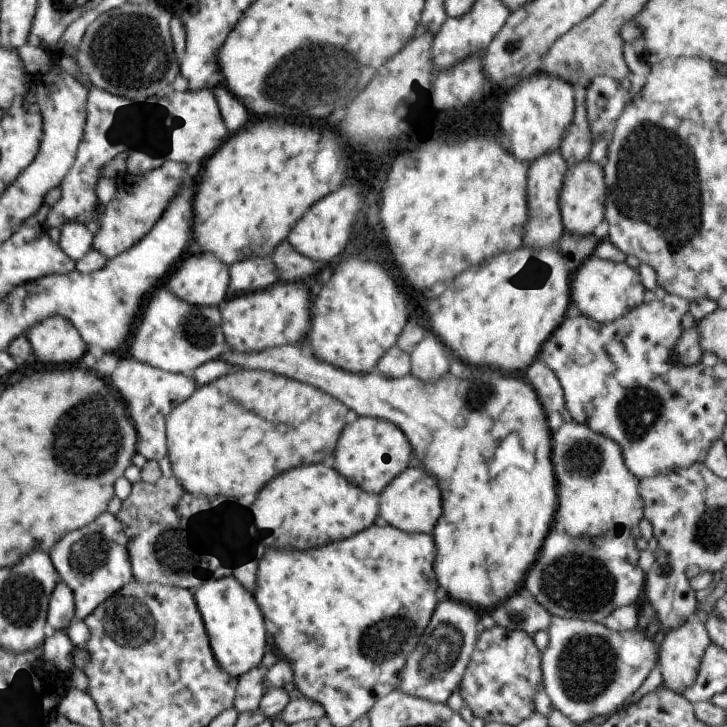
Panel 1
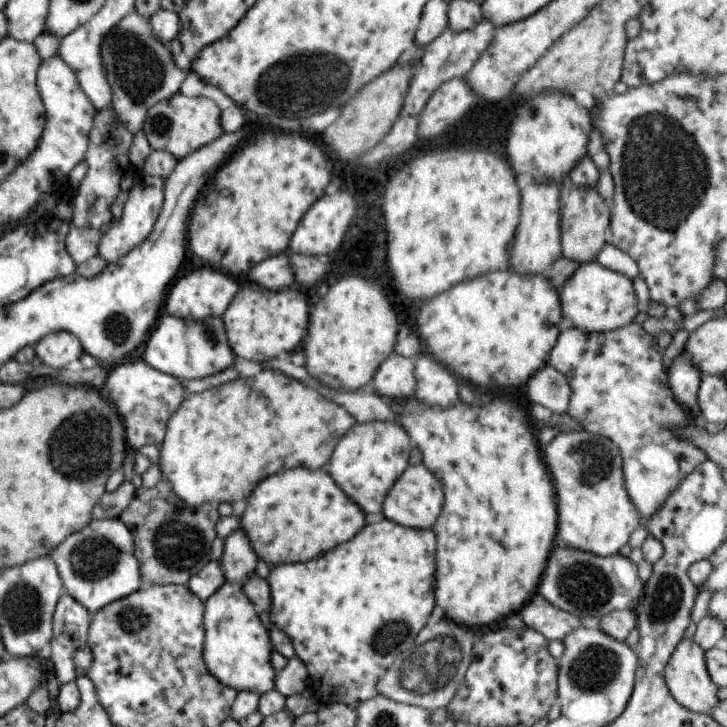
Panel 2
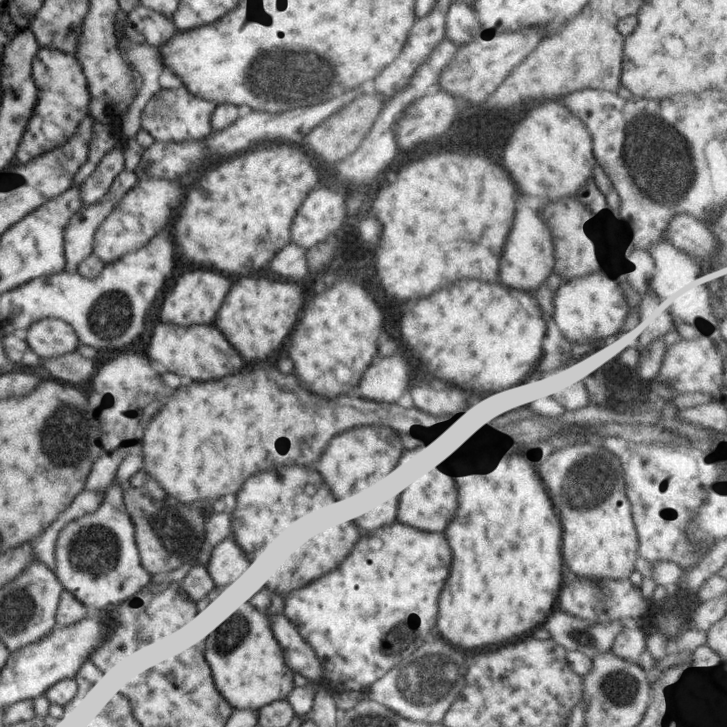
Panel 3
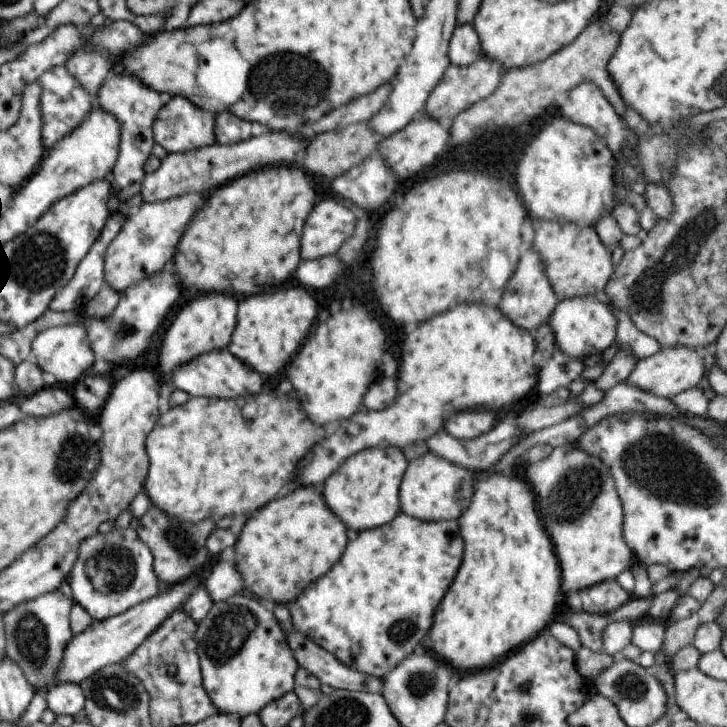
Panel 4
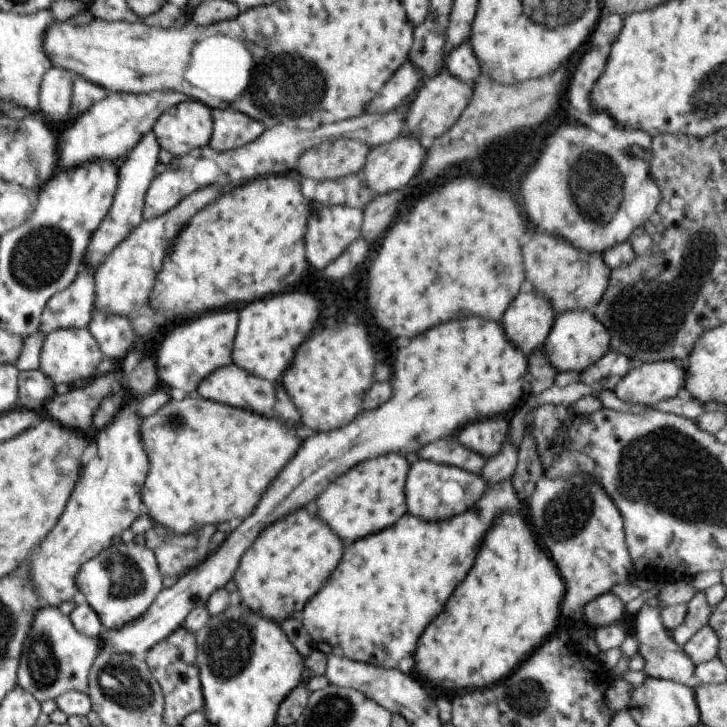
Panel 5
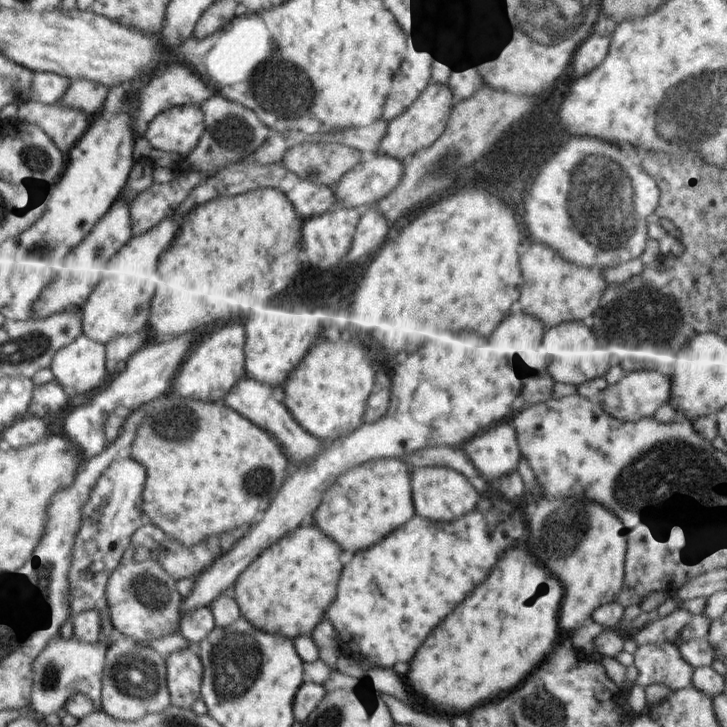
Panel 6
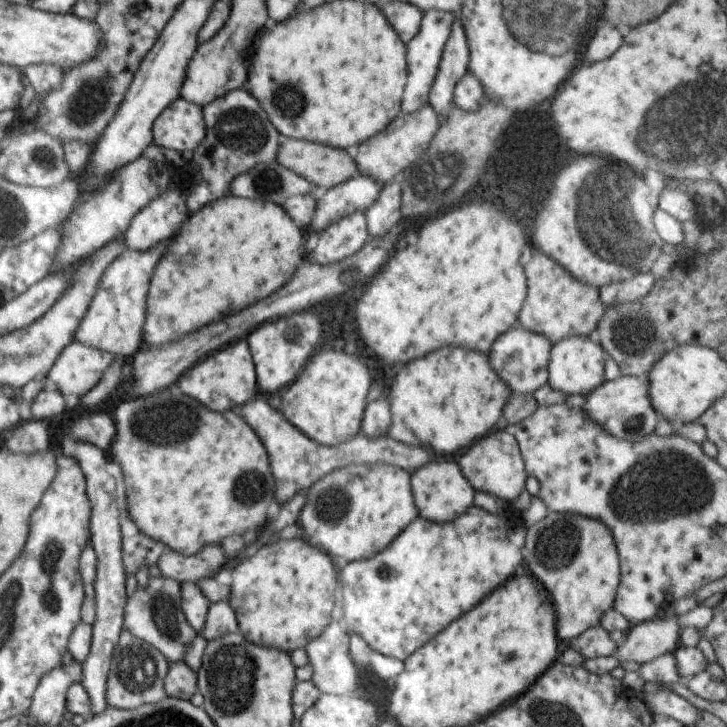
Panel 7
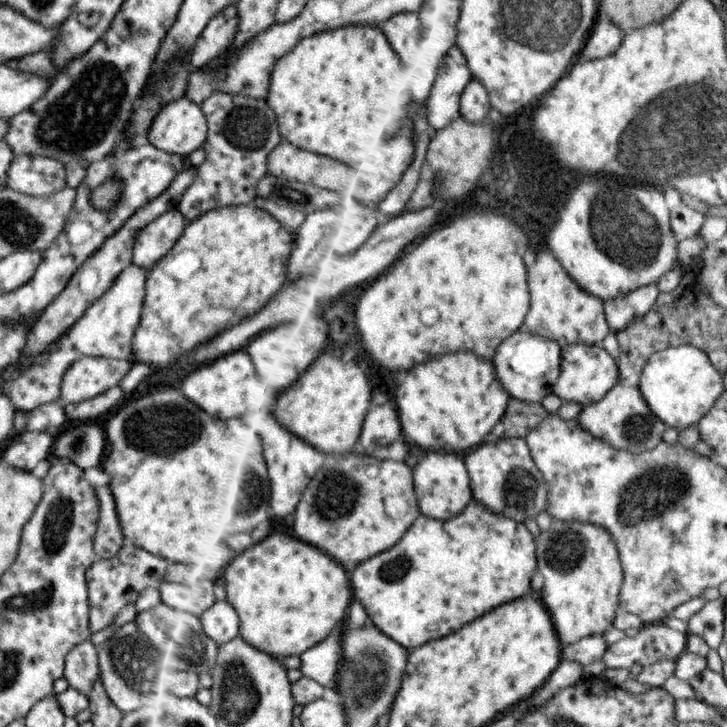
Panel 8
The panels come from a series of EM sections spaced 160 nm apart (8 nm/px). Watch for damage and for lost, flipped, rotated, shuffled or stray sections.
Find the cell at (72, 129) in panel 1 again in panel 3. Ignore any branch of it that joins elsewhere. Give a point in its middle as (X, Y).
(64, 94)

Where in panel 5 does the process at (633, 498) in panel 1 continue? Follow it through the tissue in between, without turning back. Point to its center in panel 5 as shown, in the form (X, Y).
(574, 519)

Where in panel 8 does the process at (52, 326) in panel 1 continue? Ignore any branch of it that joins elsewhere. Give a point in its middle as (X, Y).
(89, 377)

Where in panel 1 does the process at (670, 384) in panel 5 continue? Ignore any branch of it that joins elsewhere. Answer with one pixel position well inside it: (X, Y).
(726, 332)

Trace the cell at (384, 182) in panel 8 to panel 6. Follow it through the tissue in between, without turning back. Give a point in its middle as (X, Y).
(425, 120)

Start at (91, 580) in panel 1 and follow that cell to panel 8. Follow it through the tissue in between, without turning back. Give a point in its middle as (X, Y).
(189, 649)

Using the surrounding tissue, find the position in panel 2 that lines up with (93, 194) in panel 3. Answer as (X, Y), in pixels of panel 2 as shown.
(101, 206)

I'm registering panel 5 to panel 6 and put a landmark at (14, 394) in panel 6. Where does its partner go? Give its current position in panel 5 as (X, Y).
(10, 393)

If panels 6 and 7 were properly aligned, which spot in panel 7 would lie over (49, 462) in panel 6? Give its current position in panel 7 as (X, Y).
(45, 461)

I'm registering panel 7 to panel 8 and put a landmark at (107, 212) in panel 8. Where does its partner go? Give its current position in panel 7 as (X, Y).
(109, 208)

